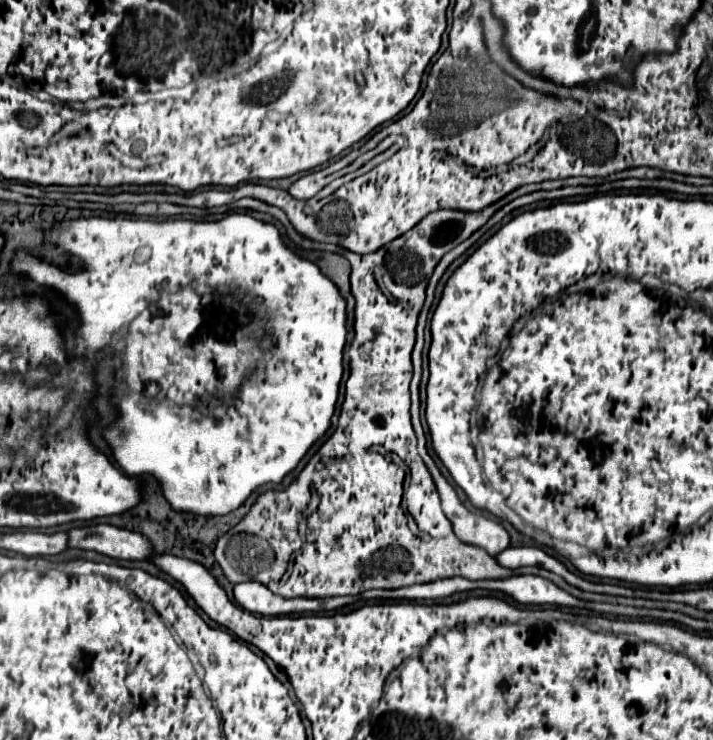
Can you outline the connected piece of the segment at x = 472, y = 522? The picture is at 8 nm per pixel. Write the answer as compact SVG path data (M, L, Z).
M418 335L416 343L414 343L414 349L412 349L412 369L414 369L414 375L412 375L412 383L410 383L410 397L412 397L410 415L412 415L412 427L414 427L414 433L416 433L416 439L418 439L418 453L420 453L422 461L426 463L428 471L432 473L432 479L434 479L434 483L436 483L436 487L438 487L438 493L440 493L442 511L444 511L444 515L450 519L456 537L462 539L462 543L466 543L466 545L480 545L482 549L486 549L486 553L496 555L496 553L500 553L500 551L504 551L504 549L508 547L508 543L510 543L508 533L504 531L504 527L502 527L498 521L494 521L494 519L486 519L486 517L482 517L482 515L474 515L474 513L470 513L470 511L460 503L460 499L456 497L456 491L454 491L454 489L448 485L448 481L440 475L440 471L438 471L434 459L430 457L430 453L428 453L428 449L426 449L426 435L424 435L424 431L422 431L422 425L420 425L420 413L418 413L418 411L420 411L420 395L418 395L418 387L420 387L420 377L422 377L422 347L424 347L424 339L422 339L422 335Z

